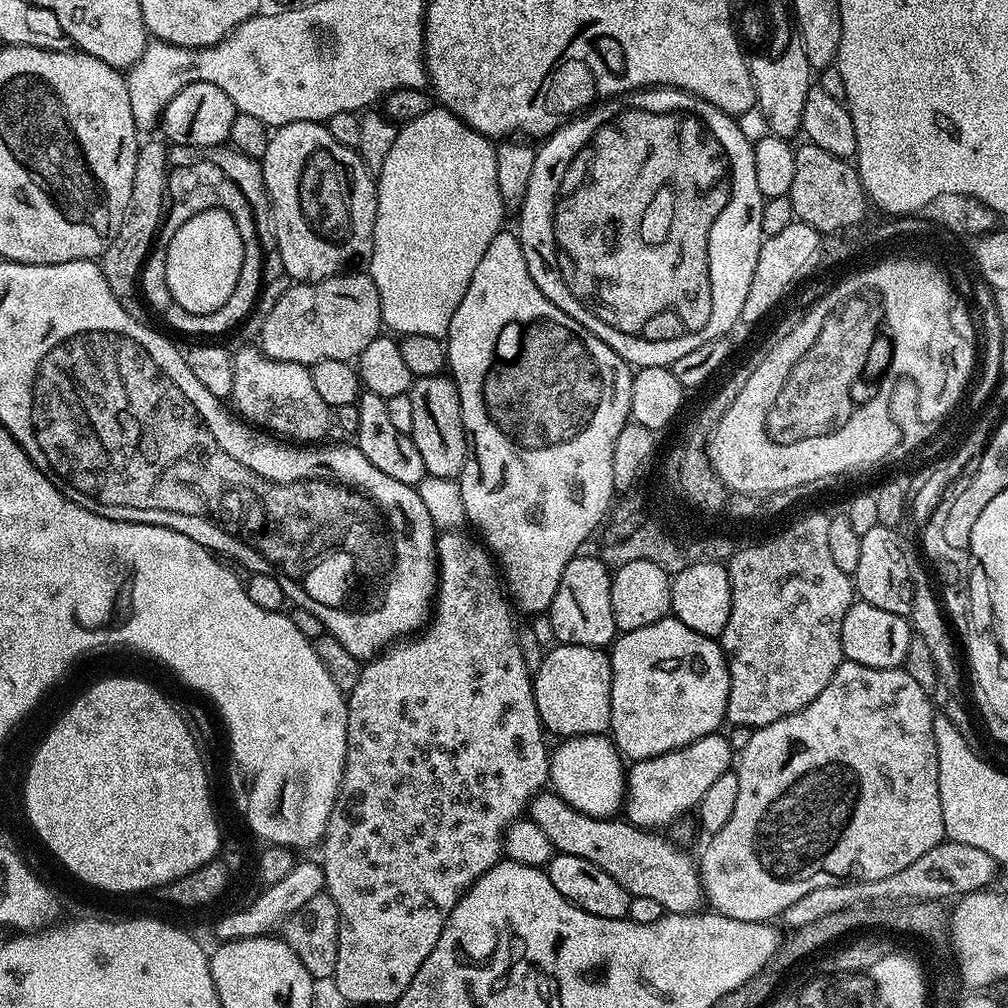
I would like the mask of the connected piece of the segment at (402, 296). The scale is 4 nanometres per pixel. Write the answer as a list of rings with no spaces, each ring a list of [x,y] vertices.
[[[431,106],[425,113],[407,121],[397,131],[394,146],[390,146],[390,154],[386,154],[386,162],[382,162],[382,170],[376,180],[376,221],[370,275],[374,286],[378,286],[378,298],[382,302],[383,327],[392,334],[400,332],[401,337],[414,334],[426,334],[430,338],[447,337],[450,318],[454,318],[454,310],[458,310],[458,302],[462,302],[462,294],[466,294],[466,286],[470,286],[470,278],[474,278],[474,270],[478,270],[478,262],[482,262],[486,246],[490,246],[490,242],[494,242],[496,235],[501,232],[503,224],[500,223],[503,222],[504,215],[506,209],[502,202],[502,194],[498,194],[496,144],[489,137],[478,134],[470,126],[463,124],[453,112],[439,106]]]

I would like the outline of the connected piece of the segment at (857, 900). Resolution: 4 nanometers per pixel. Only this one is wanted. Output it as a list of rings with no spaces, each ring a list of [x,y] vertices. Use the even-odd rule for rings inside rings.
[[[945,839],[943,844],[934,846],[934,850],[926,850],[918,862],[910,862],[906,870],[898,870],[898,874],[890,874],[890,878],[877,880],[845,880],[830,886],[818,886],[818,890],[810,890],[803,898],[798,898],[791,906],[786,906],[782,915],[783,927],[795,930],[810,922],[817,921],[826,914],[846,910],[856,905],[875,905],[882,900],[887,902],[907,902],[917,900],[947,901],[947,896],[959,898],[972,892],[985,891],[998,877],[998,865],[990,854],[978,850],[978,846],[966,846],[962,842]]]

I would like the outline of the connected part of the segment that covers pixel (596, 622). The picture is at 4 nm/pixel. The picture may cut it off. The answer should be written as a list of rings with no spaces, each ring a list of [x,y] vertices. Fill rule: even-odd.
[[[576,555],[566,570],[562,570],[562,582],[558,582],[554,602],[546,615],[554,626],[554,634],[559,643],[607,649],[618,635],[614,606],[610,606],[612,572],[599,555],[584,555]]]

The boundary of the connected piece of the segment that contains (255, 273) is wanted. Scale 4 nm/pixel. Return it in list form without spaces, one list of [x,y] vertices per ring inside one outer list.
[[[202,161],[201,163],[204,165],[204,168],[196,167],[196,176],[192,176],[192,180],[196,180],[196,184],[192,184],[192,192],[196,192],[196,208],[202,210],[221,208],[226,210],[234,218],[234,222],[240,228],[240,233],[242,234],[242,250],[244,251],[242,254],[242,270],[238,274],[238,282],[234,286],[234,294],[221,308],[201,316],[195,316],[186,310],[182,310],[182,306],[166,302],[166,289],[164,287],[165,248],[162,230],[157,231],[144,266],[140,269],[138,288],[142,293],[143,303],[151,311],[153,308],[154,311],[161,312],[164,315],[165,322],[174,331],[189,332],[190,335],[196,336],[192,338],[220,338],[223,332],[230,331],[235,324],[242,323],[251,314],[252,307],[255,306],[256,299],[260,296],[260,275],[264,272],[263,258],[265,259],[265,257],[262,255],[259,236],[256,233],[256,219],[252,214],[252,208],[248,204],[247,198],[243,196],[239,187],[218,166],[214,165],[212,168],[208,168],[210,162]]]

